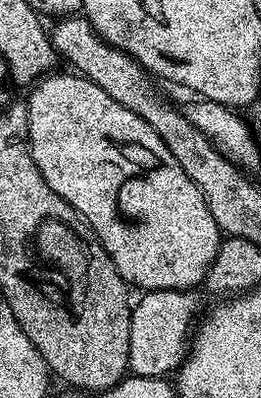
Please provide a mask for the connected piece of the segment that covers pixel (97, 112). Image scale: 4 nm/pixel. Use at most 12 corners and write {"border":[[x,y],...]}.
{"border":[[72,71],[28,150],[131,288],[201,286],[218,223],[158,131]]}

